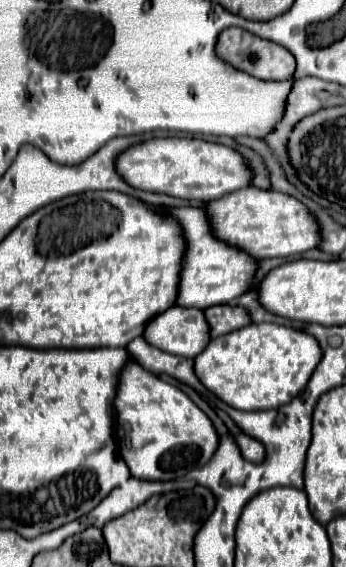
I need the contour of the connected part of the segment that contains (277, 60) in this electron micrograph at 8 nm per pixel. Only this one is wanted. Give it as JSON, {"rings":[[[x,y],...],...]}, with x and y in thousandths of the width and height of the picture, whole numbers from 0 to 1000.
{"rings":[[[665,48],[665,51],[642,55],[636,65],[630,65],[624,90],[630,90],[636,104],[647,104],[653,111],[671,111],[682,122],[711,125],[717,132],[746,136],[746,139],[832,143],[832,139],[850,136],[850,125],[855,125],[850,97],[827,83],[815,83],[815,79],[792,76],[792,72],[757,69],[746,62],[728,62],[711,51],[694,51],[694,48]]]}

